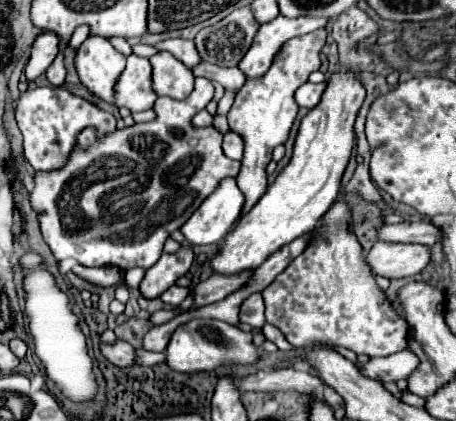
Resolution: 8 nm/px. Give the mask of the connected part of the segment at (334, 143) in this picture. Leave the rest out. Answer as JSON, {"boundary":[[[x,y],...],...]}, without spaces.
{"boundary":[[[332,74],[320,104],[312,108],[300,124],[290,164],[278,174],[274,184],[266,190],[266,196],[240,218],[238,228],[226,236],[220,252],[214,256],[212,270],[216,274],[236,274],[240,270],[258,268],[272,252],[316,228],[320,216],[328,212],[338,196],[340,178],[354,146],[356,112],[364,102],[364,94],[366,90],[356,80],[356,74]]]}

